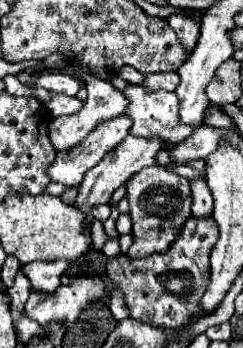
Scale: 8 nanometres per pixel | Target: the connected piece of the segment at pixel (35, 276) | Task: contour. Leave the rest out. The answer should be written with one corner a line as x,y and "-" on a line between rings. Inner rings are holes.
32,262
24,268
32,288
42,292
54,292
60,286
60,276
68,270
68,262

